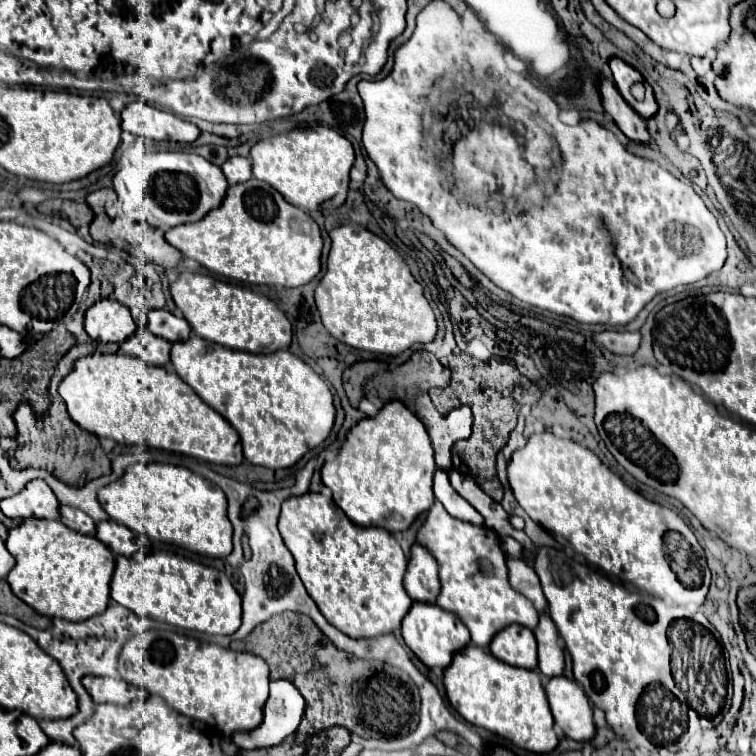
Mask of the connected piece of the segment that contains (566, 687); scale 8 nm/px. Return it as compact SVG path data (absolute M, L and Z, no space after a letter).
M553 676L545 684L545 694L555 722L569 738L585 742L595 736L589 700L575 680Z

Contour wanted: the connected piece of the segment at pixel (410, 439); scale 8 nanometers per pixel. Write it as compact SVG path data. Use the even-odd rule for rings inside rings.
M391 400L375 416L359 420L347 432L347 438L335 460L327 462L321 468L321 480L327 488L331 488L335 504L349 516L349 520L353 520L353 524L399 532L407 530L415 522L415 518L433 504L435 496L431 484L435 470L437 466L433 462L433 448L425 426L417 416L413 416L413 412L409 412L409 408L405 408L405 404Z

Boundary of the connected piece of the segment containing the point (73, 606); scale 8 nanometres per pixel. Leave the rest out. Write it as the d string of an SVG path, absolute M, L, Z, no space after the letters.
M29 518L9 530L7 550L17 560L7 576L11 590L35 612L79 622L105 612L109 606L109 582L115 570L115 556L95 536L73 532L59 520Z

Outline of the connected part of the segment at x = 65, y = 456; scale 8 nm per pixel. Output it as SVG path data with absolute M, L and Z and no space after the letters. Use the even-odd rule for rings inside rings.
M75 344L59 360L57 370L53 374L51 390L49 390L51 406L49 406L49 412L45 416L37 416L33 412L33 408L29 408L29 404L25 404L25 402L21 402L17 406L17 410L13 414L13 420L17 424L17 436L1 440L1 448L5 450L5 454L9 458L9 464L13 468L45 468L47 472L51 472L53 476L57 476L61 482L65 482L69 486L83 486L85 482L111 472L111 462L109 462L107 454L103 452L97 436L83 430L83 428L79 428L69 418L69 414L65 410L65 402L57 394L57 386L65 378L65 374L71 370L71 364L79 356L85 356L85 354L89 354L89 346Z

